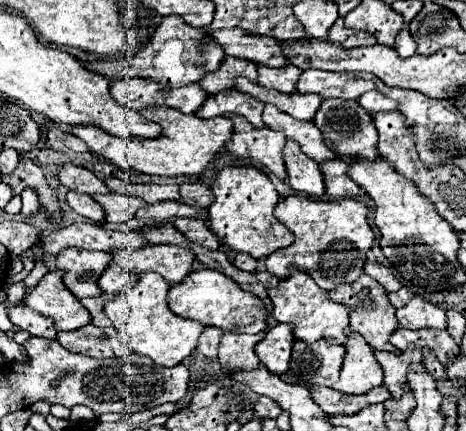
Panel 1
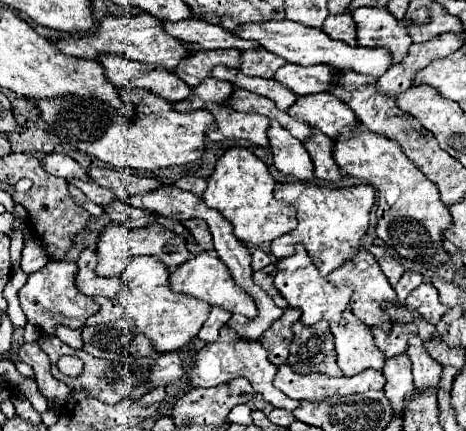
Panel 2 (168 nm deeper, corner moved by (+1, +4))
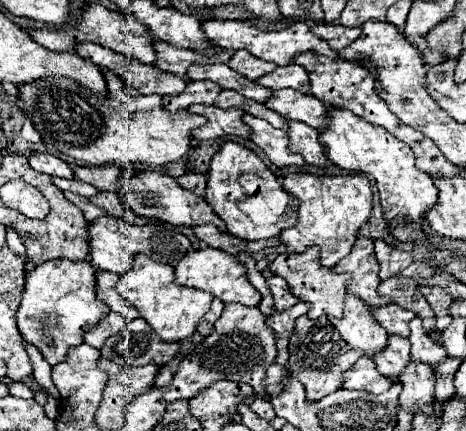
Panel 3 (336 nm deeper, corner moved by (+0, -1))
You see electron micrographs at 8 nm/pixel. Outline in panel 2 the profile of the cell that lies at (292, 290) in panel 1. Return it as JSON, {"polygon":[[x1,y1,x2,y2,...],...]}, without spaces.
{"polygon":[[303,245,295,247,295,253,291,257,279,259,275,269,273,269,273,281,275,287,283,293,283,297,289,301,289,307,297,307,301,309,301,321,311,325,317,321,341,321,341,315,345,311,345,307,349,305,351,299,351,285,345,287,335,287,327,281,327,277,321,277,317,267,311,263,307,251]]}

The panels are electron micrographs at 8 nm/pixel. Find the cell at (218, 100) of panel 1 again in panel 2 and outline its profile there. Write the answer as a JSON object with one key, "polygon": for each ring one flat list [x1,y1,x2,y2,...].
{"polygon":[[213,77,203,79,191,93,191,97,173,103,173,107,181,113,189,113,195,109,201,109,205,103,225,103,231,97,233,85,227,81,217,81]]}

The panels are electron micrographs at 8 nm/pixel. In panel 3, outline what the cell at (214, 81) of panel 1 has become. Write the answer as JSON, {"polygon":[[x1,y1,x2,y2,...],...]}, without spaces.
{"polygon":[[154,40,154,48,158,52,156,66,160,70,164,70,164,72,172,72,172,74,180,76,182,80,186,80,186,84,190,84,190,80,188,80,188,68,192,64,228,62,232,58,232,52,228,52,228,50,220,52,220,54,214,54,214,56,202,56,202,54,186,50,186,48,174,48,170,44,164,44,162,40]]}

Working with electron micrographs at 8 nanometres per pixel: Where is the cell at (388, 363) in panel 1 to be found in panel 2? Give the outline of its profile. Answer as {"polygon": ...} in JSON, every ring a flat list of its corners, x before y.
{"polygon":[[393,323,391,327,391,333,385,333,381,327,373,327,371,329,373,335,375,335,375,343,377,347,385,353,385,357,395,357,403,351,407,351,407,339,409,339,409,333,417,331,415,323]]}

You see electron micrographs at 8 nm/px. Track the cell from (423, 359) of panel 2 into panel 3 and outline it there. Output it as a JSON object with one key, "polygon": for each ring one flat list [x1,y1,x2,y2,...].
{"polygon":[[414,318,410,322,410,338,408,340,412,344,412,360,420,360,420,362,428,364,430,368,436,368,438,364,444,362,444,358,446,358,444,348,428,338,428,334,422,328,420,318]]}

